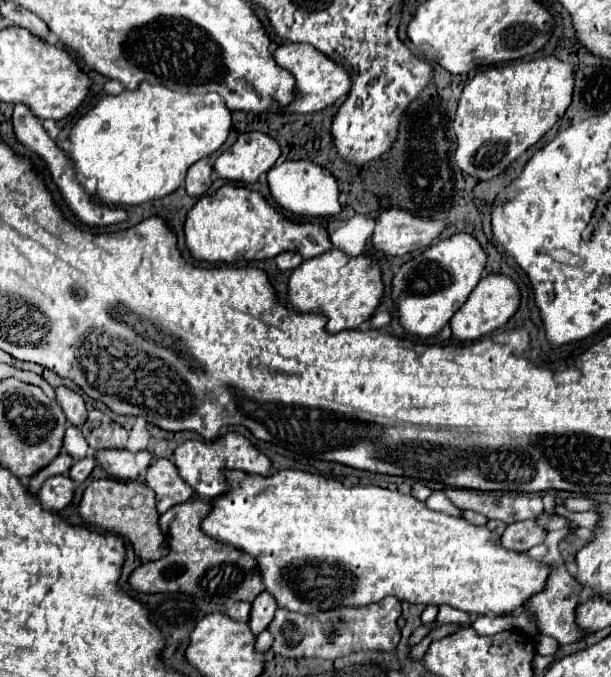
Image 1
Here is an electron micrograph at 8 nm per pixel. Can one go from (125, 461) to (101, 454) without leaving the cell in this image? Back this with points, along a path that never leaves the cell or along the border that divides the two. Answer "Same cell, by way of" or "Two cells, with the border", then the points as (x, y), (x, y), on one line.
Same cell, by way of (113, 457)

